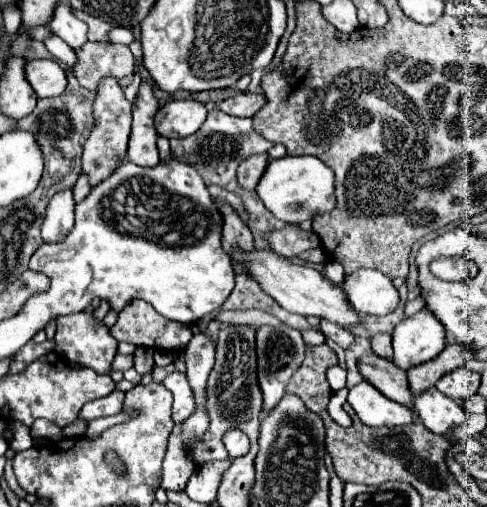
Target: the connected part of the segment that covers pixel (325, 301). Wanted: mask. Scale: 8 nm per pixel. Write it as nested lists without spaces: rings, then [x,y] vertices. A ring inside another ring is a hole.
[[[253,250],[251,254],[235,254],[235,258],[249,264],[249,272],[253,274],[253,278],[285,310],[295,312],[295,314],[303,314],[303,316],[317,316],[317,318],[329,320],[343,330],[351,330],[353,326],[361,324],[361,314],[355,312],[353,306],[349,306],[349,300],[347,300],[347,294],[343,292],[343,288],[333,286],[315,268],[297,266],[275,252],[261,252],[261,250]]]

